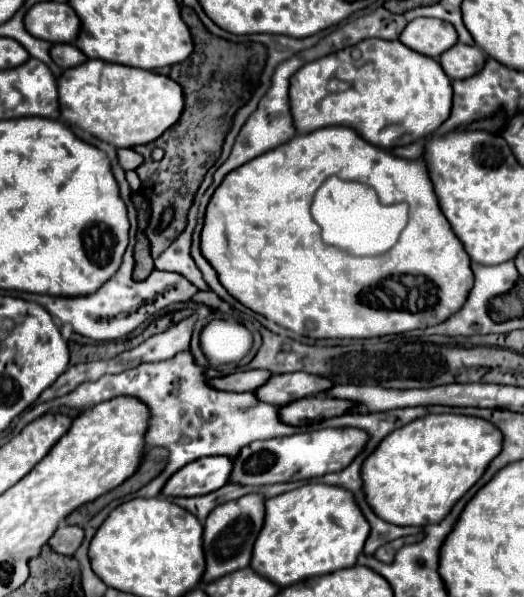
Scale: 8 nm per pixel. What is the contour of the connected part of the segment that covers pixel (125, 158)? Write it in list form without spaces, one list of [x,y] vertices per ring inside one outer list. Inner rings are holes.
[[[119,148],[117,150],[117,160],[121,164],[123,170],[135,170],[139,164],[141,164],[141,156],[135,152],[135,150],[129,150],[129,148]]]

